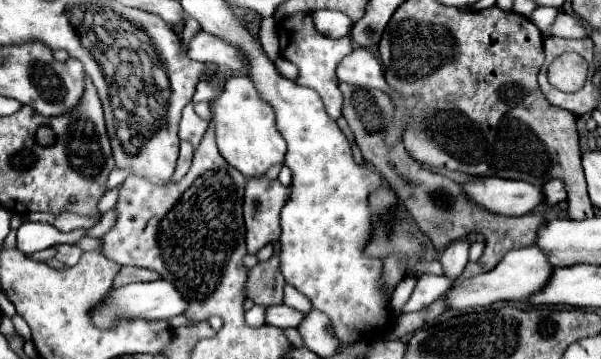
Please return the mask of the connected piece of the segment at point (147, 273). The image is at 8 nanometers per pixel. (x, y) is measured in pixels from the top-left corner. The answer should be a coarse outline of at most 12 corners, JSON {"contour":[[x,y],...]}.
{"contour":[[121,267],[113,287],[133,281],[157,281],[157,271]]}

